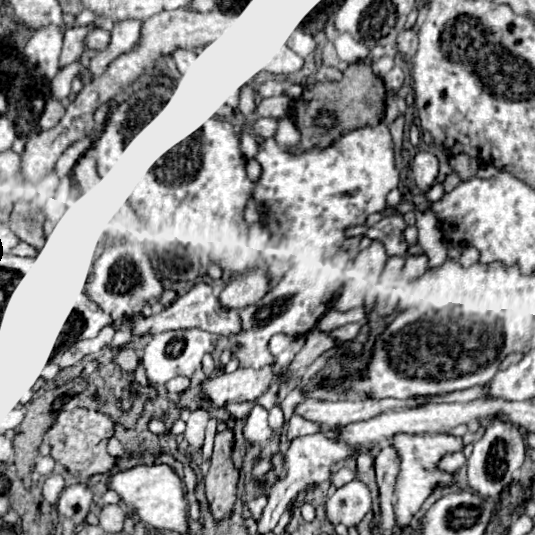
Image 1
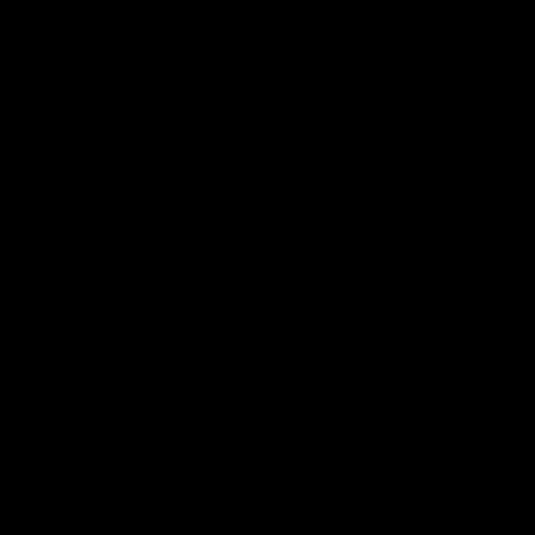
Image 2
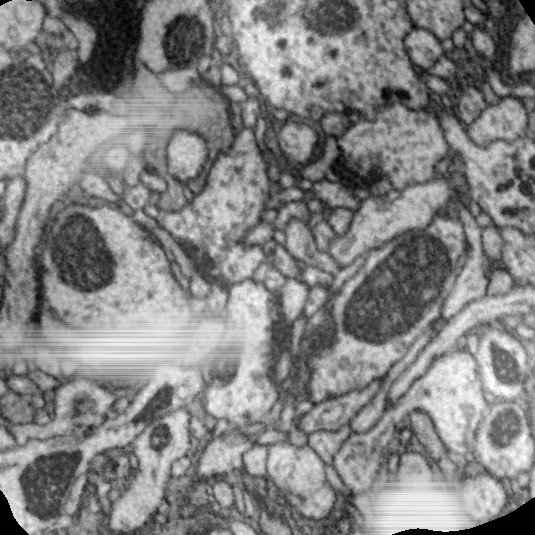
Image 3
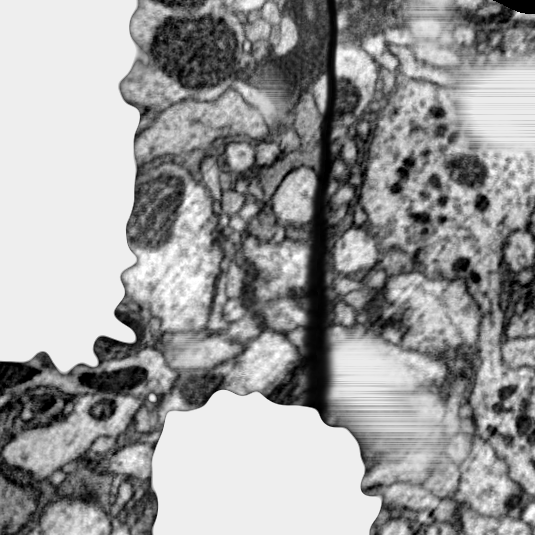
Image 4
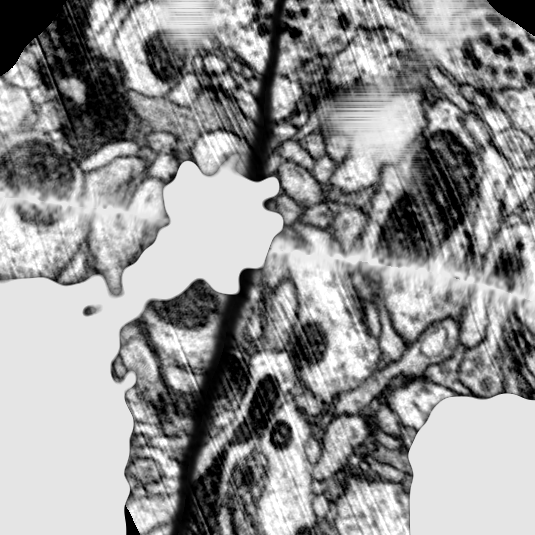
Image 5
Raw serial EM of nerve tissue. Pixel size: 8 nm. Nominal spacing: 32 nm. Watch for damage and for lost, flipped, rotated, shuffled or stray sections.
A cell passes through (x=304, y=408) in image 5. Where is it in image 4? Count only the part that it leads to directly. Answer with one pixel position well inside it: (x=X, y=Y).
(x=142, y=422)

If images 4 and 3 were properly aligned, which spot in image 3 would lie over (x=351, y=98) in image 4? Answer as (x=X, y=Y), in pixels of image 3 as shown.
(x=195, y=27)

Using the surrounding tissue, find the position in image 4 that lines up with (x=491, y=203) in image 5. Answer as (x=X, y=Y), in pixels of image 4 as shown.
(x=373, y=479)

